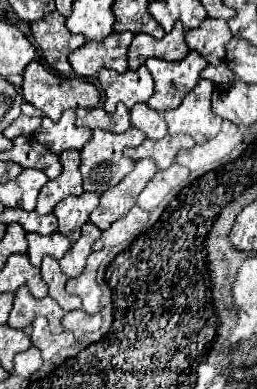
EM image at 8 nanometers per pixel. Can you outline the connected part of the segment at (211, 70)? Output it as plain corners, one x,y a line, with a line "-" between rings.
221,62
221,64
217,64
217,66
207,66
203,72
201,72
201,78
207,78
207,80
211,80
211,82
215,82
215,84
227,84
227,82
233,82
235,80
235,74
227,68
227,64
225,62

